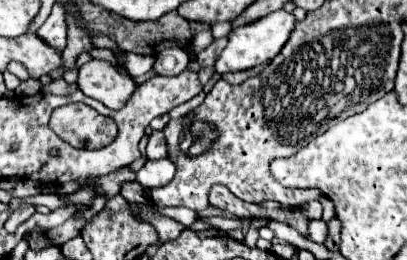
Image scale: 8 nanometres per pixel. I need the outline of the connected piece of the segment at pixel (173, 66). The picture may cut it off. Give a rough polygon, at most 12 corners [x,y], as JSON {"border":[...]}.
{"border":[[181,48],[157,54],[153,70],[161,76],[177,76],[189,64]]}

